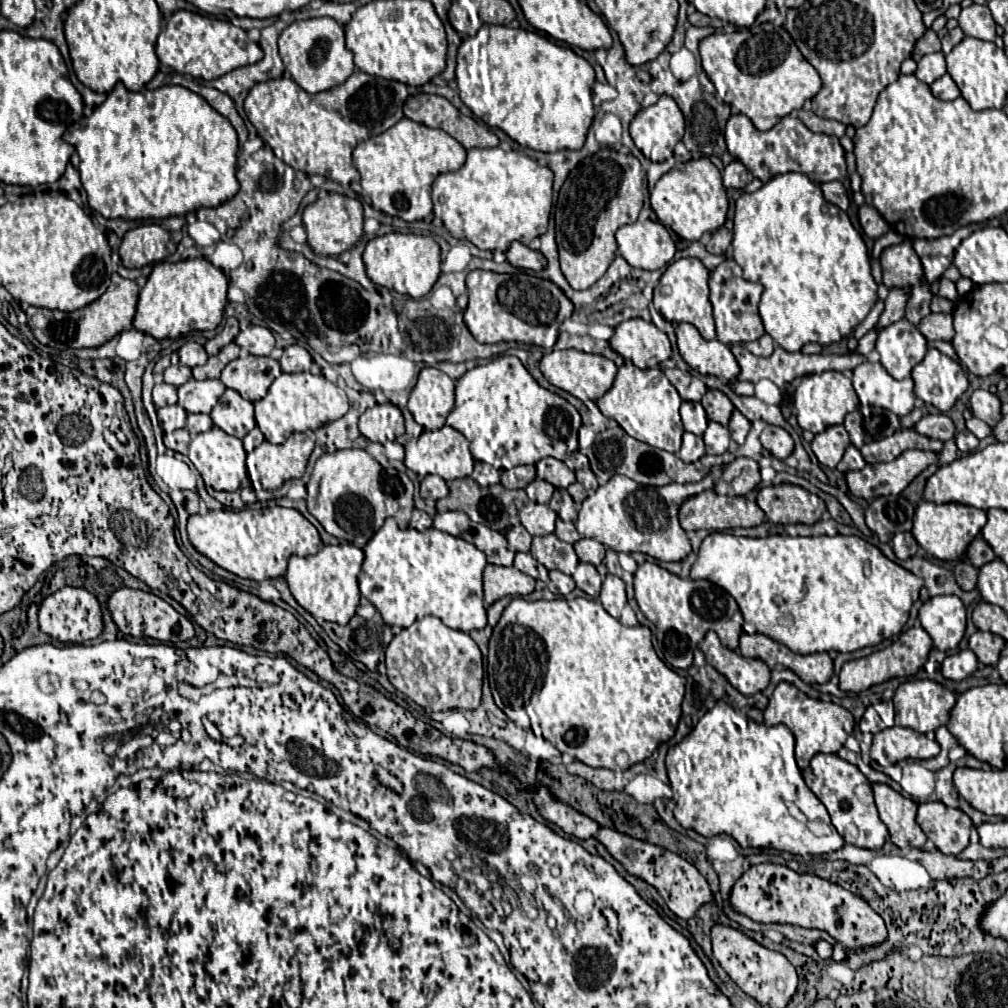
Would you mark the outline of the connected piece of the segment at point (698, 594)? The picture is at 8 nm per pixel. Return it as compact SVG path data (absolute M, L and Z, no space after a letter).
M644 562L634 572L634 592L642 614L656 626L660 658L668 666L688 668L692 664L694 648L708 630L714 630L726 648L732 650L738 648L738 638L742 634L744 618L740 614L736 600L720 586L708 580L696 580L696 582L690 578L684 580L660 568L658 564Z

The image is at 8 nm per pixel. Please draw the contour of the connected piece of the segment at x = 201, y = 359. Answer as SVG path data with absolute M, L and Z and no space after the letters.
M186 342L186 344L178 350L178 356L180 356L180 362L182 362L184 366L190 366L190 368L200 366L200 364L206 364L206 360L208 360L208 354L206 354L204 346L200 346L200 344L196 344L196 342Z

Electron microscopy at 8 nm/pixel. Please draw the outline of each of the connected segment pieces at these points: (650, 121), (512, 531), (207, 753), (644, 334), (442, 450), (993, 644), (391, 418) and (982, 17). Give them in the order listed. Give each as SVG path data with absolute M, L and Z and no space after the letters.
M660 96L656 104L642 108L634 116L630 136L648 160L664 162L684 136L684 116L678 104L668 96Z
M522 524L510 526L506 530L506 540L510 544L510 550L514 550L514 552L530 552L532 536L526 532L526 528Z
M208 736L203 738L204 739L202 739L199 743L200 748L202 749L204 756L216 764L216 762L218 762L218 756L216 756L216 752L220 750L220 746L222 746L222 744L214 744L214 742L212 742L213 739Z
M642 318L620 322L610 338L610 348L622 358L632 360L638 368L656 368L672 354L668 336Z
M442 426L440 430L434 430L434 432L422 432L418 438L408 440L404 448L406 448L406 458L404 458L406 468L420 474L422 478L428 474L438 474L444 480L454 480L454 478L464 478L472 474L474 460L468 450L468 442L464 434L460 434L450 426Z
M974 632L970 636L970 642L968 642L970 650L976 654L976 658L982 662L982 664L988 664L988 666L996 666L998 662L998 656L1000 656L1000 650L1004 646L1004 638L992 634L992 632Z
M376 404L374 408L368 408L360 416L358 428L368 440L384 444L384 442L394 441L404 434L404 418L402 418L402 412L394 404L388 404L388 406Z
M972 4L968 8L962 8L958 16L958 24L966 36L974 36L990 42L996 40L996 22L992 20L988 6Z

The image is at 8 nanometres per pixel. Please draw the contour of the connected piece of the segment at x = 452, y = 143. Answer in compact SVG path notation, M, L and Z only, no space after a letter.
M402 118L386 132L360 142L354 148L354 166L360 172L362 196L374 202L374 208L388 216L398 216L406 222L424 220L432 212L430 188L438 174L452 172L466 160L466 150L444 130L434 130L424 124Z

